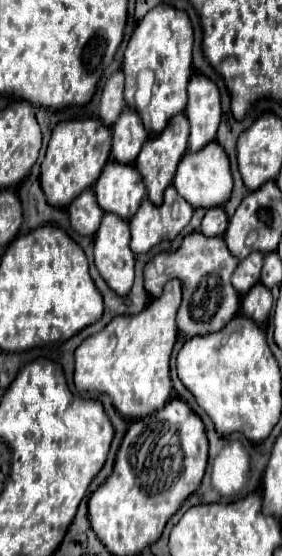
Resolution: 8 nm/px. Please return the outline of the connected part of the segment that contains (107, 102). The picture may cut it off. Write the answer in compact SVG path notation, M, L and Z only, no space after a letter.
M119 70L107 80L107 84L103 88L99 118L101 118L101 122L105 122L105 126L113 126L113 122L119 118L121 110L125 110L125 100L123 100L123 72Z

